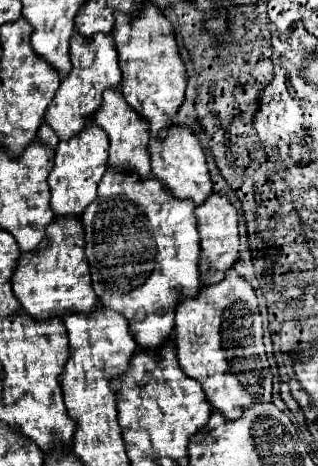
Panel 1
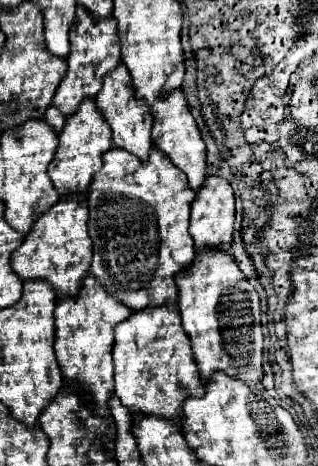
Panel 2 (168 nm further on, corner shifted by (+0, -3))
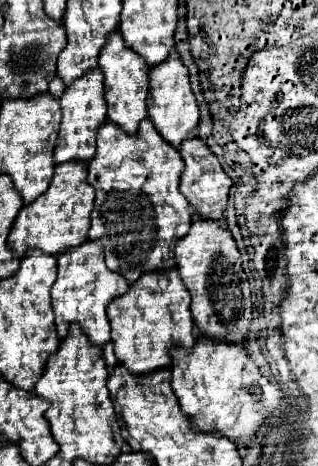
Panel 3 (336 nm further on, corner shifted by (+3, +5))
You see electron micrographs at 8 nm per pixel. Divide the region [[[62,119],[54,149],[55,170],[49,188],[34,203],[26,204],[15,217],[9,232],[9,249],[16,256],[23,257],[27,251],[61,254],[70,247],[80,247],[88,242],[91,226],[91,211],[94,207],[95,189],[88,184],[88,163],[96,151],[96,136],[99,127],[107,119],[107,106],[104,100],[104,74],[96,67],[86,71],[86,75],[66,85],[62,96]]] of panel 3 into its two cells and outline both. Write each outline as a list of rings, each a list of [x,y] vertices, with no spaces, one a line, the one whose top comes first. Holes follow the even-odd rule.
[[[96,67],[86,71],[86,75],[66,85],[62,96],[58,98],[61,105],[62,119],[54,149],[56,164],[70,160],[89,163],[96,151],[96,136],[99,127],[107,119],[107,106],[104,100],[104,74]]]
[[[70,160],[56,164],[49,188],[34,203],[26,204],[15,217],[9,232],[9,249],[16,256],[23,257],[27,251],[61,254],[70,247],[80,247],[88,242],[91,226],[91,211],[94,207],[95,189],[88,184],[88,163]]]

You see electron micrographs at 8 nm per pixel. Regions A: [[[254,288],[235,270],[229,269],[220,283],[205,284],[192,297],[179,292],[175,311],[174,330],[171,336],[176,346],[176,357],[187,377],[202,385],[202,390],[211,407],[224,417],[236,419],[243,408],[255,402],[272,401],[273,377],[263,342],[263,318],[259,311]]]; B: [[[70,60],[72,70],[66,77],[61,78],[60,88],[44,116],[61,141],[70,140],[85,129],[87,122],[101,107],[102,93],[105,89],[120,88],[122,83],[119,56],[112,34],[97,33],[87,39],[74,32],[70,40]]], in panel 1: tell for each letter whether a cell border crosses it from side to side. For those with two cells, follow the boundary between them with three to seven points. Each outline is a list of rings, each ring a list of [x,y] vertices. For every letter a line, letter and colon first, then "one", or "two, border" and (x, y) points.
A: one
B: one

